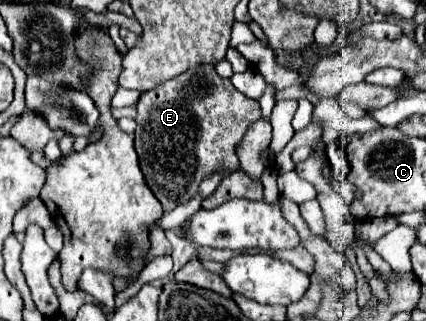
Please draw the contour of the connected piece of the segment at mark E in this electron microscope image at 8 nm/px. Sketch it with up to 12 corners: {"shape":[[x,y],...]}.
{"shape":[[198,65],[144,91],[134,147],[164,213],[234,153],[260,105]]}

